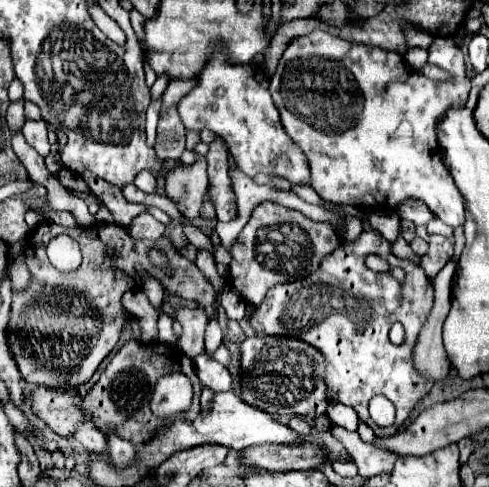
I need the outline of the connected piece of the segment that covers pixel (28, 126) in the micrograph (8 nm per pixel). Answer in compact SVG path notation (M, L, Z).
M26 121L22 127L22 135L26 137L26 141L42 155L46 157L50 153L50 143L48 143L48 135L46 135L46 123L40 121Z

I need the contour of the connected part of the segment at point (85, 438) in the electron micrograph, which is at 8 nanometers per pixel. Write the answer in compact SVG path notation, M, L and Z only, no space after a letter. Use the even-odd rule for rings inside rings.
M84 423L78 427L78 431L74 433L74 437L94 455L102 455L106 451L106 435L102 431L98 431L96 427L92 427L92 423Z

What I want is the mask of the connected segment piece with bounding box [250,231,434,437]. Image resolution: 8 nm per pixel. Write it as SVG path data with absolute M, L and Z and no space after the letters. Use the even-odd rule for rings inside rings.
M362 231L362 235L354 243L344 243L342 247L338 247L338 251L330 253L320 263L320 269L314 275L310 275L308 279L302 279L298 283L286 283L286 285L272 287L268 291L266 299L262 301L262 305L256 307L250 323L256 329L256 333L294 335L298 339L306 339L306 343L312 343L314 347L320 347L320 351L326 357L326 363L328 363L326 375L324 375L324 379L328 383L328 399L354 407L360 421L370 425L374 429L374 433L378 433L380 437L390 437L400 431L400 427L408 419L414 405L434 385L434 381L428 375L422 375L414 365L414 345L418 341L418 333L422 331L422 327L432 311L432 305L434 305L434 289L432 289L430 279L422 271L422 267L408 261L408 259L396 257L392 253L392 245L378 231ZM372 253L378 255L380 259L384 259L390 267L402 267L406 271L406 283L400 285L390 273L370 271L366 267L366 257ZM396 321L402 321L402 325L406 329L406 337L404 337L402 345L394 345L388 339L388 331ZM374 395L384 395L386 399L390 399L394 403L396 421L392 427L378 427L370 419L368 401Z

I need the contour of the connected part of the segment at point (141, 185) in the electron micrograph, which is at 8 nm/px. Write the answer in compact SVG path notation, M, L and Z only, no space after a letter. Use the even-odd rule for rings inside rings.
M144 169L136 177L134 184L144 193L156 193L156 179L152 174Z

